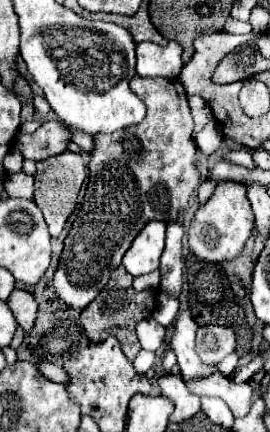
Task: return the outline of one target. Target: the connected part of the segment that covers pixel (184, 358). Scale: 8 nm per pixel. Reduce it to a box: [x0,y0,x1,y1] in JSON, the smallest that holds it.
[171,308,217,380]

